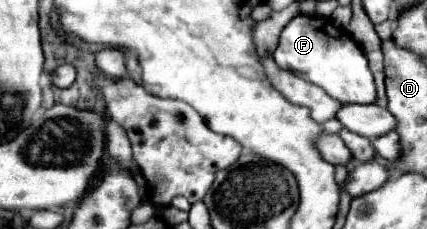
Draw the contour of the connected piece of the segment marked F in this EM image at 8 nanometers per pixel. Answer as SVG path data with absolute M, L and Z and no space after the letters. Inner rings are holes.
M295 16L281 32L279 46L273 52L279 68L291 70L303 80L317 84L341 104L371 104L375 102L375 82L367 58L359 44L331 20L321 16ZM363 96L363 98L355 98Z

